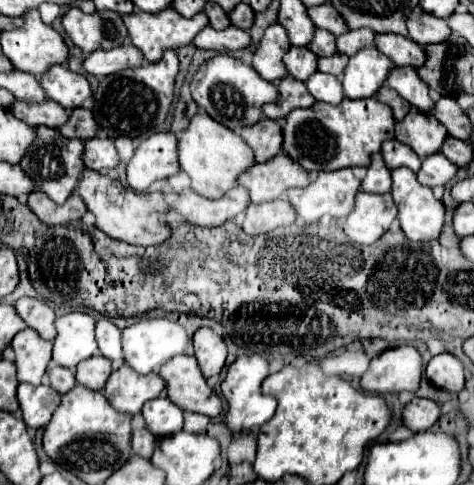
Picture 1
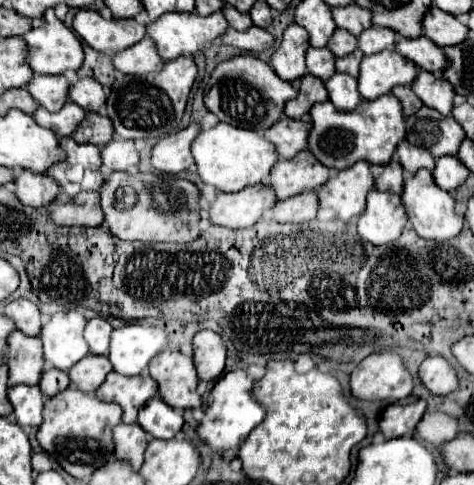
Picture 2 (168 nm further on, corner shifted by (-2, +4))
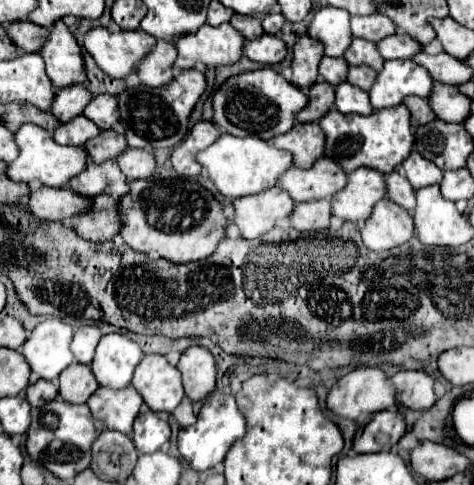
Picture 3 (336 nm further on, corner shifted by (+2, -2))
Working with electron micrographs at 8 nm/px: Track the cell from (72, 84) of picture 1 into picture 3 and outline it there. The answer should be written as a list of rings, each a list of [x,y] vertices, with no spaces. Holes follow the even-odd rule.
[[[98,94],[86,106],[84,116],[90,118],[100,130],[110,130],[118,122],[118,100],[110,94]]]

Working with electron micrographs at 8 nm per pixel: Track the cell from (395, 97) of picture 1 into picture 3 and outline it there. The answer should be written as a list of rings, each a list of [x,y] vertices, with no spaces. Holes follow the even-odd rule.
[[[408,96],[404,100],[404,106],[410,110],[412,114],[412,124],[418,126],[418,124],[428,124],[430,120],[436,120],[428,100],[422,100],[420,96]]]

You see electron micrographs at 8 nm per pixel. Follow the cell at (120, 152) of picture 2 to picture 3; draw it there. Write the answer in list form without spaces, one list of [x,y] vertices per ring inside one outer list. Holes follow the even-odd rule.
[[[128,148],[124,154],[118,156],[116,160],[126,174],[126,178],[138,180],[138,178],[152,178],[156,172],[156,158],[148,150],[138,150],[138,148]]]

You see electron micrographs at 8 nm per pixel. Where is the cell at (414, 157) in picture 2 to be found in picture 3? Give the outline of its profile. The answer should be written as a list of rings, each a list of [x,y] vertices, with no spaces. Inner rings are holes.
[[[412,152],[412,154],[404,160],[402,168],[404,168],[406,178],[408,178],[410,184],[414,186],[414,190],[442,182],[442,170],[436,168],[430,160],[418,156],[418,152]]]

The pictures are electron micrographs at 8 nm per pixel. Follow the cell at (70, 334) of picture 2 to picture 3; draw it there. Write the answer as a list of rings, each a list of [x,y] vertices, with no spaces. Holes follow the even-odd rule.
[[[44,320],[30,332],[20,352],[34,374],[42,380],[56,380],[60,372],[74,362],[70,352],[72,336],[74,330],[62,320]]]

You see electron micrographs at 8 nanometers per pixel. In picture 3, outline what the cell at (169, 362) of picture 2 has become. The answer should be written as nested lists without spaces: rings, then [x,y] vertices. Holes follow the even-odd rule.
[[[146,354],[132,378],[132,386],[154,412],[172,412],[184,398],[182,378],[176,366],[160,354]]]

